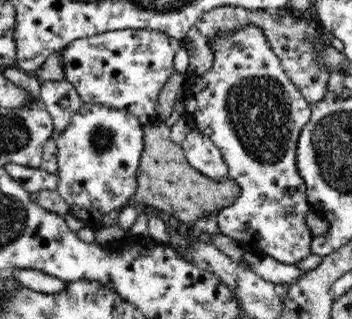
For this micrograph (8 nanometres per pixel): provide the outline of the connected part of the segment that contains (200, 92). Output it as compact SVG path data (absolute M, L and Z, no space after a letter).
M245 24L219 30L211 41L214 63L205 75L185 74L184 91L185 117L192 128L211 139L221 150L229 166L228 177L241 188L241 195L229 207L217 213L221 234L239 243L245 252L267 254L293 265L311 255L314 235L305 224L305 214L310 210L306 194L306 183L298 172L296 151L299 134L310 120L310 104L293 85L283 71L279 56L269 46L269 40L261 26Z

